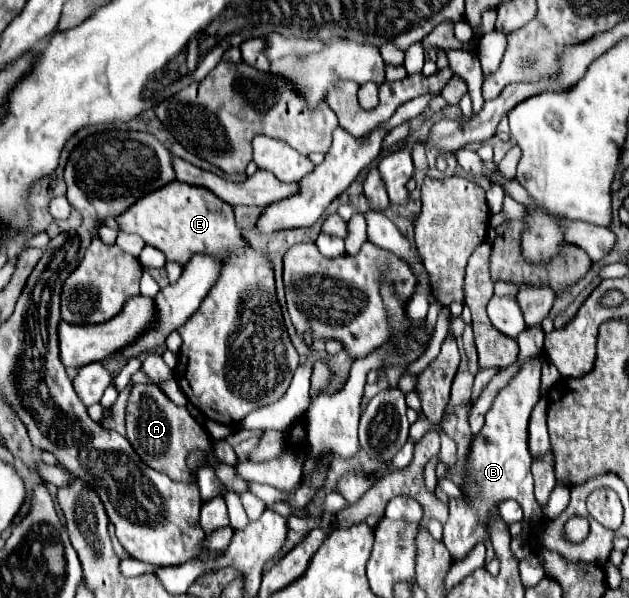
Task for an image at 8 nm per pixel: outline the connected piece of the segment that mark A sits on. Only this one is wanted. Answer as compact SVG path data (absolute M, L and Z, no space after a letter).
M155 384L133 386L127 404L127 440L149 468L163 472L175 482L197 482L197 470L189 470L187 456L191 450L213 450L213 440L207 430L187 412L185 406L173 404Z

